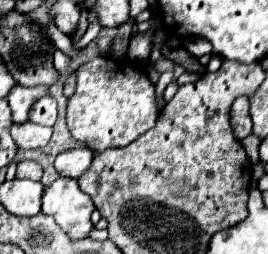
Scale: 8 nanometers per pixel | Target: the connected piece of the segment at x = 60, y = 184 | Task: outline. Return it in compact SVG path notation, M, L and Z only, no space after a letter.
M57 178L43 194L43 212L55 216L57 224L73 238L87 238L93 230L91 212L93 200L79 188L77 180Z

